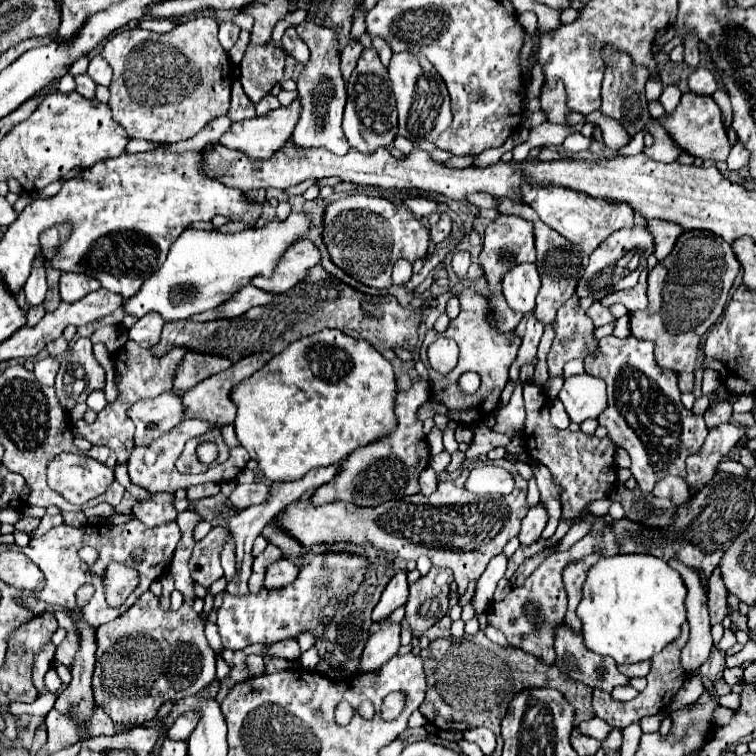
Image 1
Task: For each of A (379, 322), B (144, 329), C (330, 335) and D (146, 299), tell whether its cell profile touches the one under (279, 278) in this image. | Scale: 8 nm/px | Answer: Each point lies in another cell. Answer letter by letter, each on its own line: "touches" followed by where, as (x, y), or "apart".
A: touches (300, 281)
B: apart
C: apart
D: touches (277, 264)

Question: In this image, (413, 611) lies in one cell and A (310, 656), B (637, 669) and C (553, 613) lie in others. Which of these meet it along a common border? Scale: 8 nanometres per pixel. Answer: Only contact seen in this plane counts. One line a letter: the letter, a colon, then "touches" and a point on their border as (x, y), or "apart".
A: apart
B: apart
C: apart

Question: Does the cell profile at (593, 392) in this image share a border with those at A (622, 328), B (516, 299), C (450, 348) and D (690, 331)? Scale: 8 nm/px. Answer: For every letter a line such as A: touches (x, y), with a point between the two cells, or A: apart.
A: apart
B: apart
C: apart
D: apart

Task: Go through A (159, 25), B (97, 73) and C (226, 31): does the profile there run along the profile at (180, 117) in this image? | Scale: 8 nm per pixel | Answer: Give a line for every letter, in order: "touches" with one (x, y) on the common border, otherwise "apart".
A: touches (157, 31)
B: touches (110, 68)
C: touches (218, 39)

